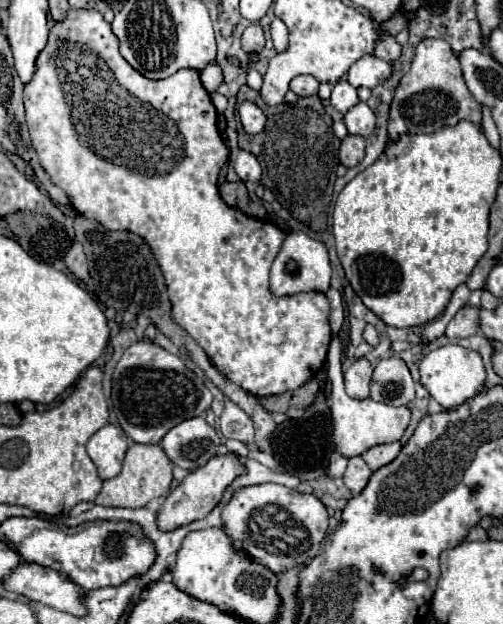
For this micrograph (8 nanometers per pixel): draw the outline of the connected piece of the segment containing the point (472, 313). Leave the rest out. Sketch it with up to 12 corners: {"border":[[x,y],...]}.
{"border":[[462,307],[446,327],[446,337],[478,333],[478,307]]}

